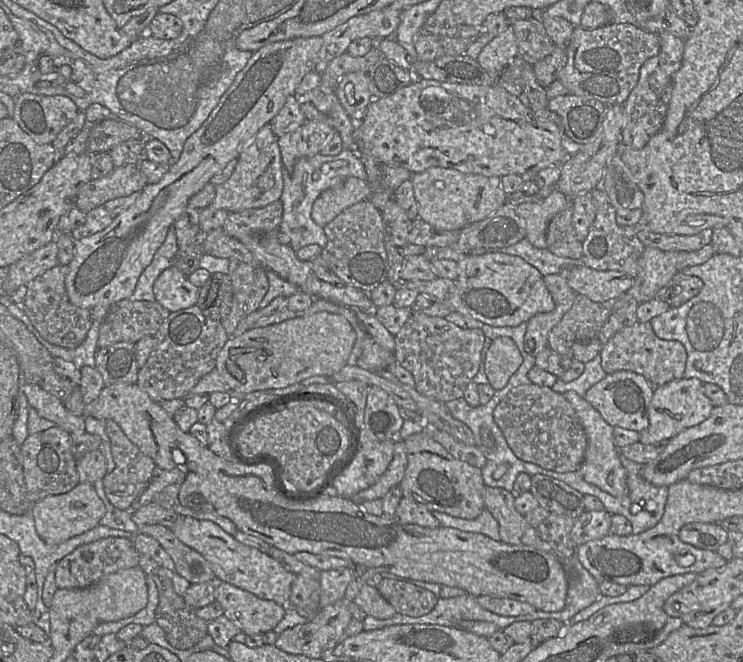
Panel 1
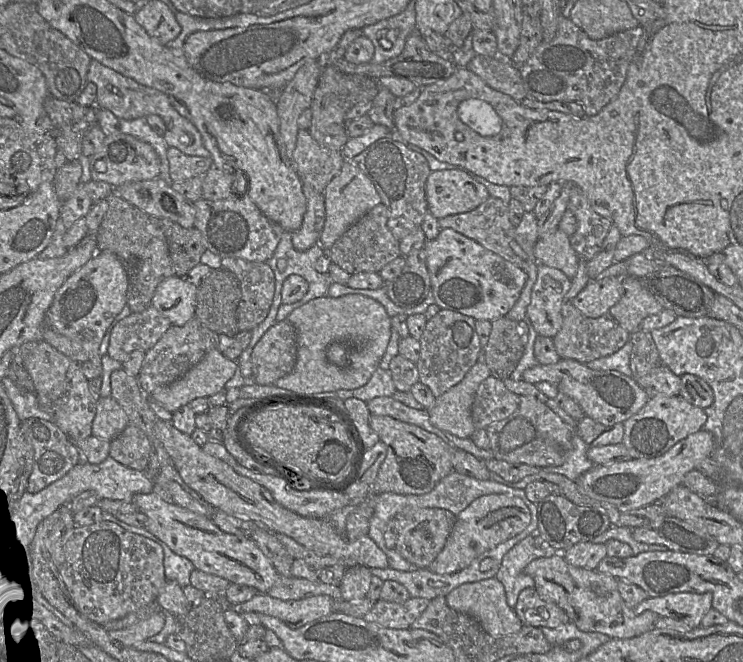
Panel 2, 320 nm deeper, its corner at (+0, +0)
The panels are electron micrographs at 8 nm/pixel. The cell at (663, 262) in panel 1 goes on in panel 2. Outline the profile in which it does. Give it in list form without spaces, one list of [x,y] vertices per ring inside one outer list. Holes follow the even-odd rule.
[[[622,278],[623,295],[609,313],[630,334],[641,328],[642,321],[651,315],[660,313],[664,308],[655,297],[640,283],[639,278]]]

